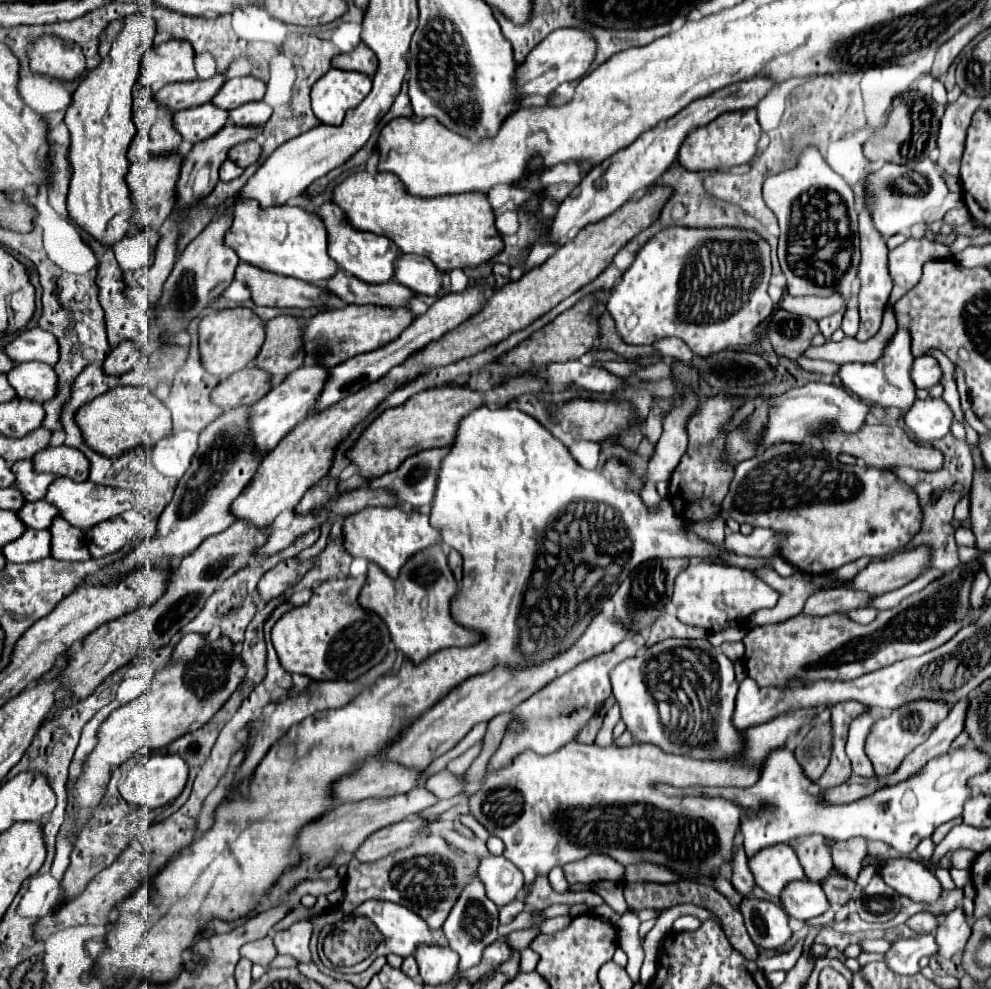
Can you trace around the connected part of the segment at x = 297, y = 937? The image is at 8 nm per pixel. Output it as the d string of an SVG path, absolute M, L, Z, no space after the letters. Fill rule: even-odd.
M300 921L300 923L294 923L290 929L276 933L274 947L280 955L290 955L298 963L312 963L312 955L308 947L310 937L312 937L312 923Z

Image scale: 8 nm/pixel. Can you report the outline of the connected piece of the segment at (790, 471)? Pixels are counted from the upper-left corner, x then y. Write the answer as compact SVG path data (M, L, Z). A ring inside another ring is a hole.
M778 443L778 447L770 447L770 451L762 451L758 455L754 455L752 459L746 459L742 461L738 467L736 467L736 475L730 483L730 489L722 501L722 511L736 519L738 523L750 523L752 527L770 527L774 531L786 531L788 537L786 537L786 543L782 543L780 551L786 555L786 559L790 559L790 563L794 563L794 567L802 573L830 573L834 569L840 569L842 565L854 561L854 559L860 559L860 557L878 557L878 559L884 559L900 549L904 549L912 537L920 531L922 527L922 519L924 519L924 513L922 513L922 507L920 507L920 501L918 501L918 495L914 491L914 487L906 485L904 481L900 481L896 477L894 471L890 469L870 469L870 467L864 467L864 465L842 465L836 457L830 457L826 451L814 451L812 447L808 445L802 445L802 447L794 447L794 443Z

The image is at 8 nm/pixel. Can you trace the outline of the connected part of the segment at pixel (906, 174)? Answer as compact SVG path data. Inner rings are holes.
M930 159L916 163L916 167L912 169L908 165L884 163L882 169L868 175L864 195L872 223L884 237L906 233L916 223L930 225L934 221L940 221L946 215L946 211L964 205L960 193L948 191L948 187L936 171L936 165Z

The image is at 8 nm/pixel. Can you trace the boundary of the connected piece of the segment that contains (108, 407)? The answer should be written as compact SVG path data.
M114 387L76 411L84 443L104 457L118 457L136 445L150 445L170 435L170 411L146 387Z

